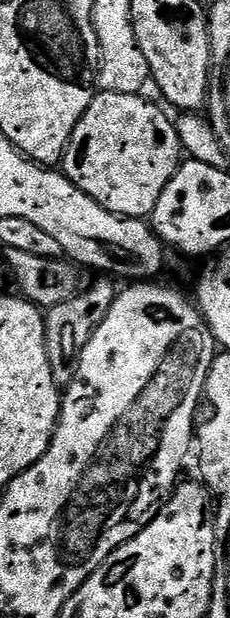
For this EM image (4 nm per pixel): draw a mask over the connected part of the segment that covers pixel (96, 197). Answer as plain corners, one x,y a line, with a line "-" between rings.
96,94
75,127
61,160
61,170
93,201
125,219
146,220
181,166
181,146
173,119
142,94

